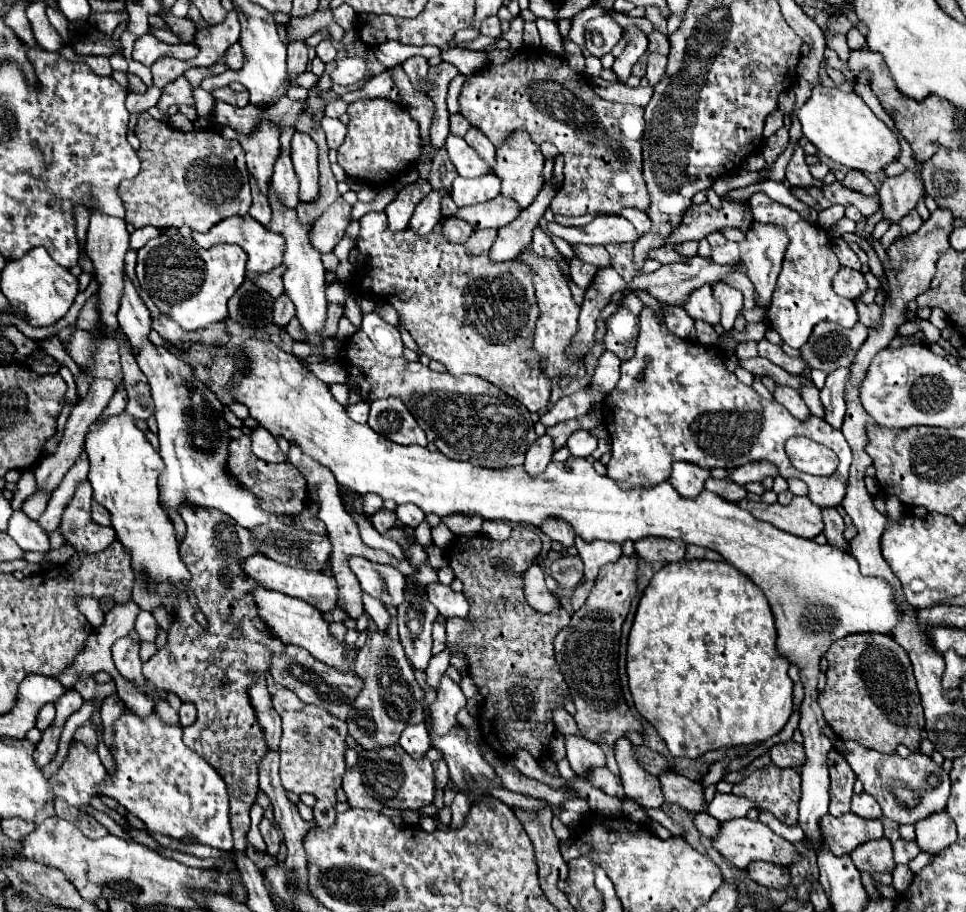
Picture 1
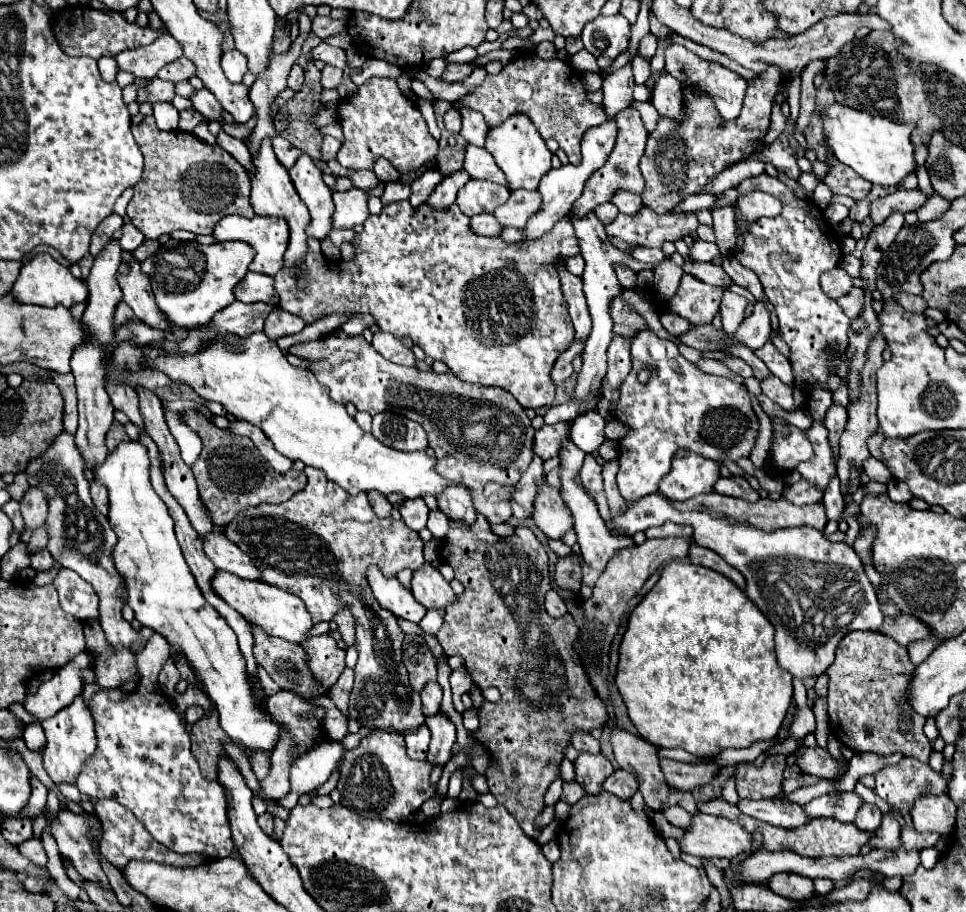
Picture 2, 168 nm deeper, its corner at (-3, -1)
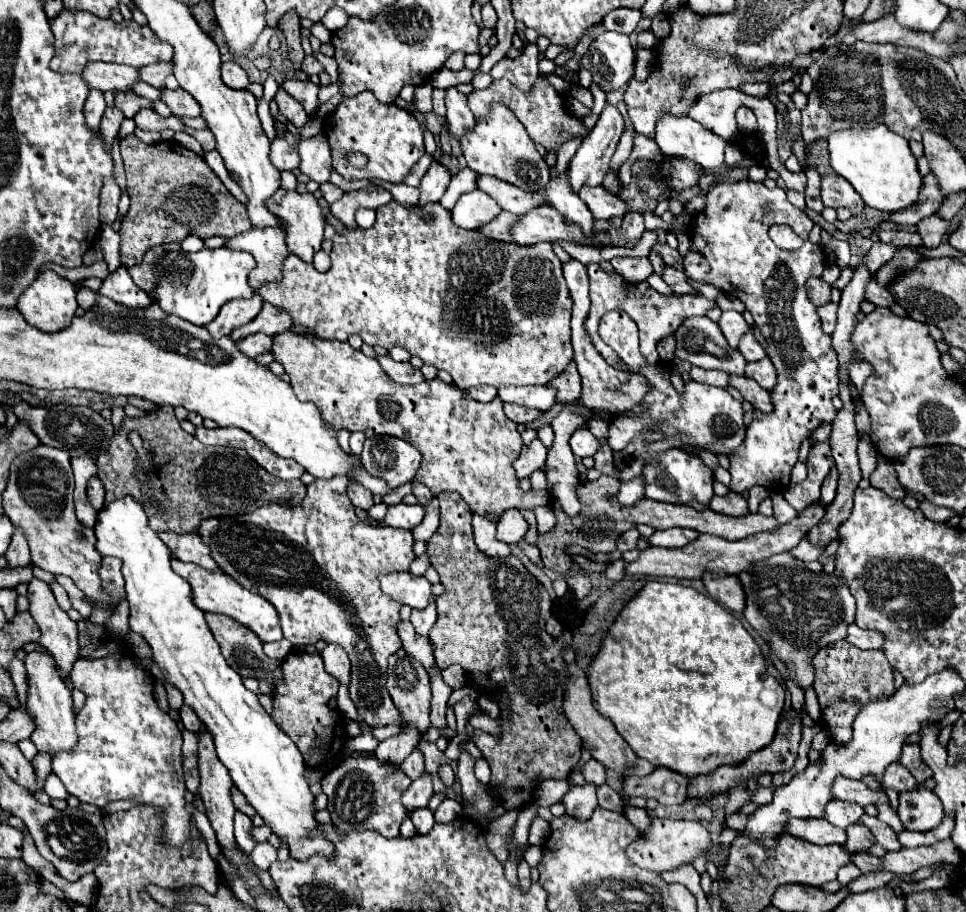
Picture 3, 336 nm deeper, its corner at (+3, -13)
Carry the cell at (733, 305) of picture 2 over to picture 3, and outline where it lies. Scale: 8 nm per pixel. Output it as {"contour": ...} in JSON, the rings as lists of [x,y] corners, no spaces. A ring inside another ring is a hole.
{"contour":[[[732,310],[730,312],[722,312],[722,318],[718,320],[718,326],[720,326],[722,334],[726,336],[726,340],[728,340],[728,344],[732,348],[738,348],[740,336],[744,336],[750,330],[750,326],[742,318],[742,314],[740,312],[732,312]]]}

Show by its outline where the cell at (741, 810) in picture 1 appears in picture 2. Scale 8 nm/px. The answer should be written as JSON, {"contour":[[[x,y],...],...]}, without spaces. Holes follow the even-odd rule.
{"contour":[[[740,800],[738,808],[752,818],[780,828],[798,828],[808,820],[800,804],[782,804],[780,800]]]}

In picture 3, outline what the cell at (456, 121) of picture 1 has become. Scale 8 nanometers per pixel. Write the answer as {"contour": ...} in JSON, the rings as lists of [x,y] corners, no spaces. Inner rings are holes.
{"contour":[[[428,112],[428,114],[424,114],[424,126],[432,134],[440,134],[440,130],[444,126],[444,118],[438,116],[438,114],[434,114],[434,112]]]}

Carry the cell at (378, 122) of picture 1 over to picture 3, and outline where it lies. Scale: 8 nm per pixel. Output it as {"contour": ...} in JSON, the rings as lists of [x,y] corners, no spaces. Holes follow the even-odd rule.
{"contour":[[[362,92],[354,98],[342,98],[338,108],[324,120],[324,134],[332,148],[332,170],[346,180],[380,178],[384,182],[400,184],[412,166],[424,156],[424,134],[418,120],[396,104],[382,104],[372,92]],[[360,152],[368,158],[364,168],[348,164],[346,156]]]}

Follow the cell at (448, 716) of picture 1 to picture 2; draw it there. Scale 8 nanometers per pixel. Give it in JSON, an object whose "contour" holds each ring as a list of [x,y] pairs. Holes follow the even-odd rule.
{"contour":[[[442,710],[438,714],[434,714],[434,716],[428,716],[426,726],[432,732],[428,760],[432,764],[446,764],[450,760],[452,744],[456,742],[456,726],[448,718],[448,714],[442,712]]]}

